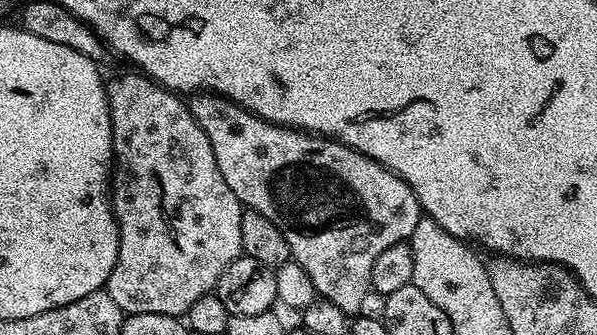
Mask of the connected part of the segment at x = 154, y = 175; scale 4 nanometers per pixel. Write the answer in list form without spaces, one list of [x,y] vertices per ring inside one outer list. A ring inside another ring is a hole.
[[[141,72],[122,74],[119,78],[109,79],[106,88],[106,99],[112,120],[112,140],[114,141],[114,161],[116,169],[112,174],[112,205],[114,218],[118,221],[118,259],[112,268],[112,276],[108,276],[105,292],[116,300],[123,315],[127,314],[163,314],[173,318],[185,316],[188,308],[200,300],[200,296],[211,293],[217,287],[220,276],[228,264],[232,264],[242,254],[240,244],[240,220],[242,219],[242,201],[228,188],[224,175],[220,172],[220,164],[216,164],[216,152],[212,152],[212,144],[208,144],[208,136],[204,136],[204,128],[192,116],[189,105],[175,91],[165,90],[159,82],[154,82]]]

